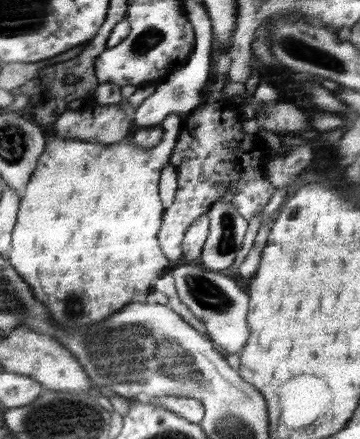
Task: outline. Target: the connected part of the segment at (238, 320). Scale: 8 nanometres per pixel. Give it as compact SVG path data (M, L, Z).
M200 262L179 265L179 267L175 265L172 276L179 299L197 319L203 322L211 341L228 354L239 353L249 337L249 327L245 319L247 319L247 303L250 295L239 289L233 278L218 271L205 270Z

